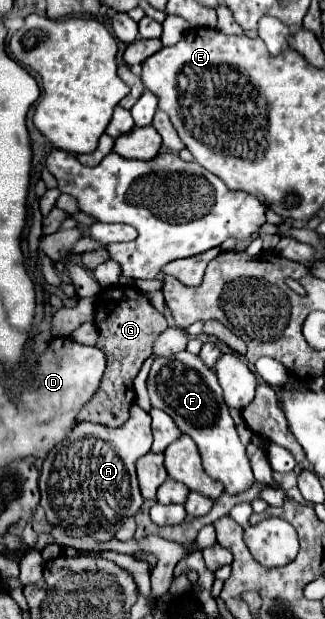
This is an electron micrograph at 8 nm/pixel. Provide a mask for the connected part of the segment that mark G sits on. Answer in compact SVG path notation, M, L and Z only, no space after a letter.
M133 287L103 289L99 293L95 325L99 329L99 341L95 347L103 349L107 357L107 369L101 377L101 385L97 393L79 411L77 423L89 421L89 423L103 423L107 427L121 427L129 419L129 409L135 399L133 379L139 373L147 355L151 353L153 341L169 325L167 325L167 319L143 297L143 293Z

